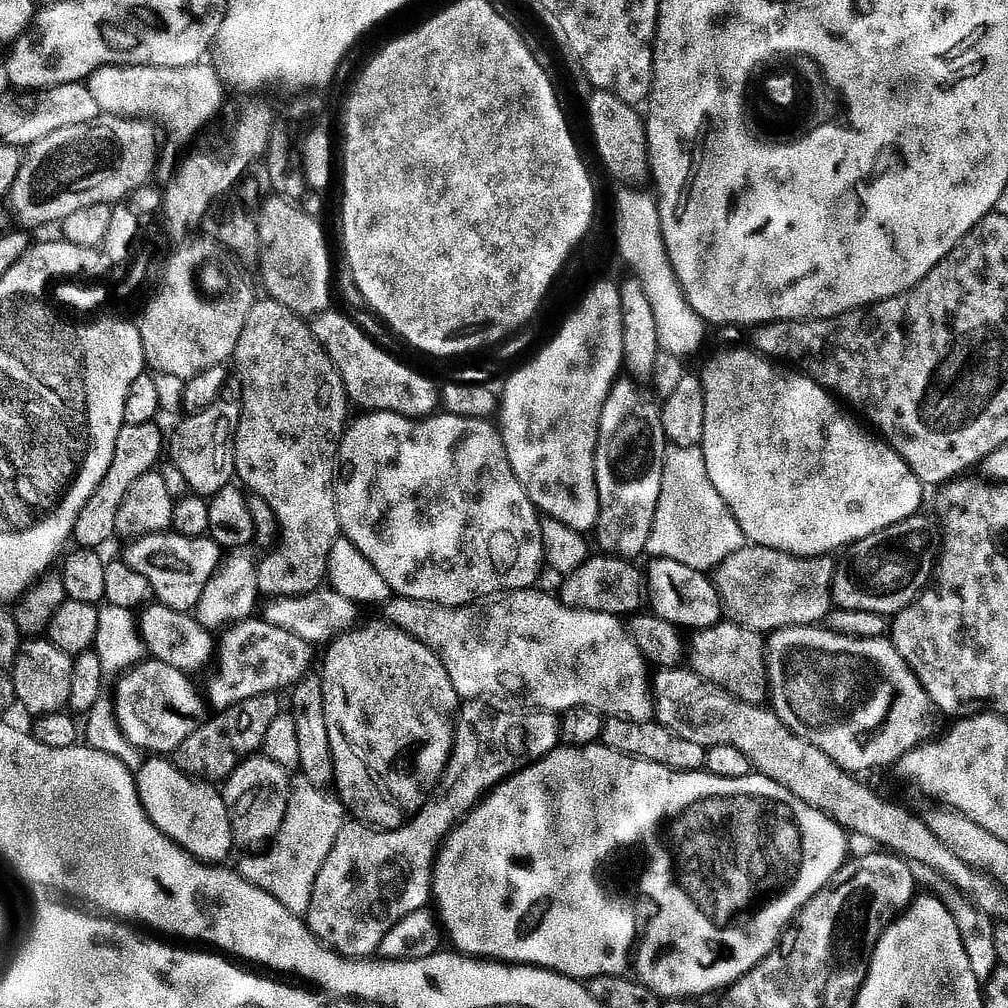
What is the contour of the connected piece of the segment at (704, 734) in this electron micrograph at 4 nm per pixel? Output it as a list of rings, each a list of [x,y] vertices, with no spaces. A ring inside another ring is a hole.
[[[681,666],[655,673],[654,716],[659,723],[674,730],[674,734],[690,738],[690,742],[698,742],[698,746],[705,750],[719,744],[742,750],[759,775],[771,777],[807,804],[822,809],[849,833],[857,832],[873,840],[881,849],[912,864],[925,864],[941,872],[983,912],[991,913],[992,908],[999,906],[1001,893],[991,876],[962,862],[962,858],[954,858],[950,849],[938,842],[923,818],[907,812],[900,804],[883,800],[878,793],[859,784],[855,775],[839,768],[825,752],[818,750],[818,746],[805,740],[799,732],[791,732],[767,707],[742,702],[711,680],[704,680],[696,672]]]

